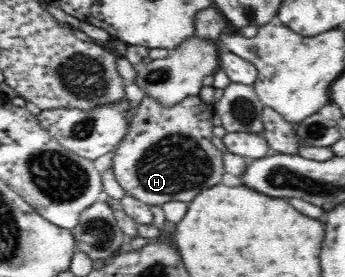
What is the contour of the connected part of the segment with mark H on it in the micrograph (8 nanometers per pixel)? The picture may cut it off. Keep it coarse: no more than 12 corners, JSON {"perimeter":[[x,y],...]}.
{"perimeter":[[145,96],[112,170],[147,205],[221,183],[214,108]]}

